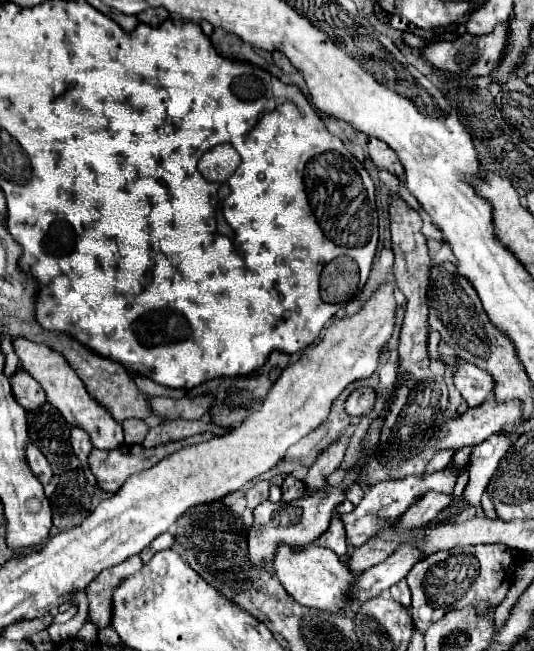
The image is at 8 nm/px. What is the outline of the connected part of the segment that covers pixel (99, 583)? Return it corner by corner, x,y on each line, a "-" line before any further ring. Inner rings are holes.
130,556
122,564
102,570
86,588
90,598
90,620
104,628
110,624
110,610
112,610
112,590
130,574
136,574
142,568
140,556

